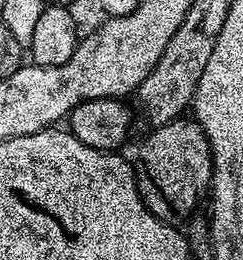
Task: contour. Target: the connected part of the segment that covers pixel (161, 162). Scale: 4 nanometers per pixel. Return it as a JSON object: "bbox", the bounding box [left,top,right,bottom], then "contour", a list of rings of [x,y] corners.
{"bbox":[133,115,213,227],"contour":[[[187,115],[174,117],[150,131],[152,133],[139,145],[139,154],[133,157],[139,194],[145,207],[149,207],[157,219],[179,227],[183,220],[186,222],[192,216],[190,213],[210,190],[213,172],[211,144],[198,121]]]}

